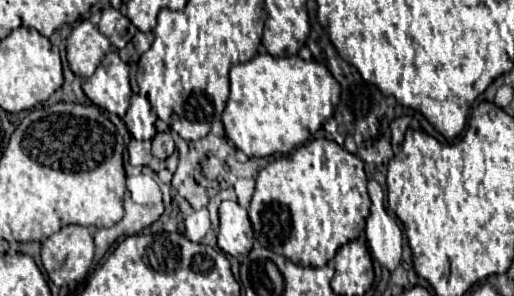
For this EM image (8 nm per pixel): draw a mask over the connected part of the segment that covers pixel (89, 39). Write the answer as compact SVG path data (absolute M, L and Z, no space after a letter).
M84 20L78 26L74 26L66 40L66 58L70 70L80 78L92 76L100 60L110 50L110 40L104 34L100 34L98 26L94 26L90 20Z

